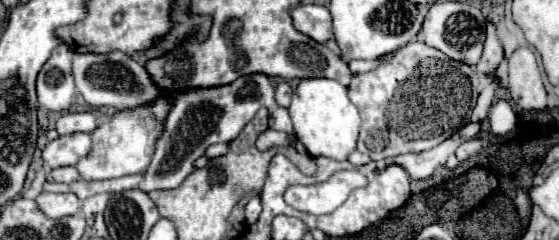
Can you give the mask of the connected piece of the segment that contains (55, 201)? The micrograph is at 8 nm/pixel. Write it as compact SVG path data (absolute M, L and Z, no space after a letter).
M41 193L35 201L49 219L61 219L79 213L79 199L73 193Z

